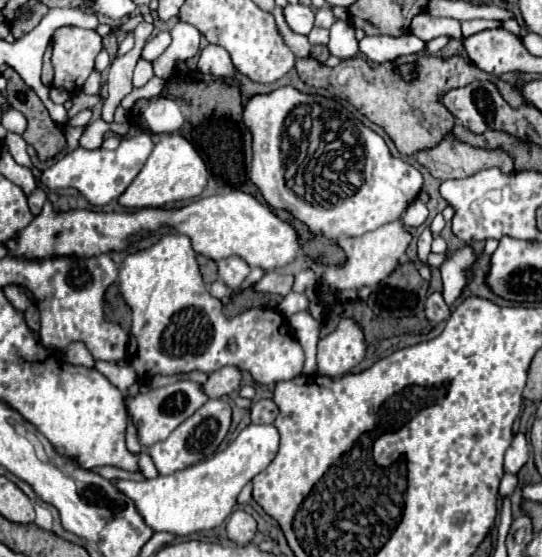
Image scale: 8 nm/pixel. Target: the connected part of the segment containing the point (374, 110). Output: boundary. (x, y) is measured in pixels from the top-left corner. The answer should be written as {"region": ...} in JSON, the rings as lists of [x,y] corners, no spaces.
{"region":[[[417,54],[417,56],[403,56],[399,62],[411,62],[411,58],[425,58],[425,70],[419,72],[419,78],[415,82],[403,82],[399,74],[391,70],[391,62],[383,62],[377,68],[371,68],[367,58],[353,56],[349,60],[341,60],[337,68],[327,68],[325,64],[317,62],[315,58],[297,58],[297,74],[307,86],[323,86],[323,88],[335,88],[351,106],[355,106],[363,116],[367,116],[373,124],[379,124],[387,136],[395,142],[397,150],[401,154],[415,154],[417,150],[423,150],[427,146],[435,146],[443,134],[449,134],[455,118],[449,114],[449,110],[439,102],[439,94],[445,94],[451,88],[465,86],[473,80],[491,80],[501,90],[503,98],[511,106],[523,104],[523,94],[519,86],[503,82],[499,76],[487,74],[479,70],[475,64],[467,62],[463,56],[429,56],[429,54]]]}

